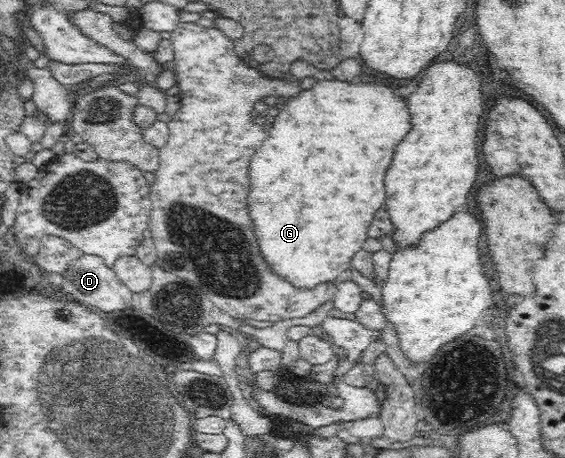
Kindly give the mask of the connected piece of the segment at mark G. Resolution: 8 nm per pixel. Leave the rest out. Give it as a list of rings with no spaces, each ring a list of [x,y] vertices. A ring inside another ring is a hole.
[[[336,79],[316,80],[314,84],[301,88],[300,92],[286,99],[286,102],[279,106],[278,115],[275,116],[274,122],[271,123],[272,128],[268,130],[268,138],[260,143],[260,146],[250,158],[250,176],[252,176],[250,184],[252,186],[250,186],[250,192],[247,196],[250,217],[254,221],[256,240],[265,260],[279,276],[284,276],[295,286],[314,288],[320,282],[334,282],[334,280],[338,280],[338,276],[342,272],[351,270],[350,260],[352,260],[352,254],[366,240],[364,228],[367,230],[368,220],[372,220],[372,212],[380,204],[384,204],[384,176],[386,176],[386,170],[388,170],[388,166],[392,162],[392,152],[394,152],[396,144],[411,129],[411,114],[408,110],[407,98],[398,96],[394,92],[394,88],[390,88],[388,84],[382,84],[382,82],[350,82],[350,80]]]

